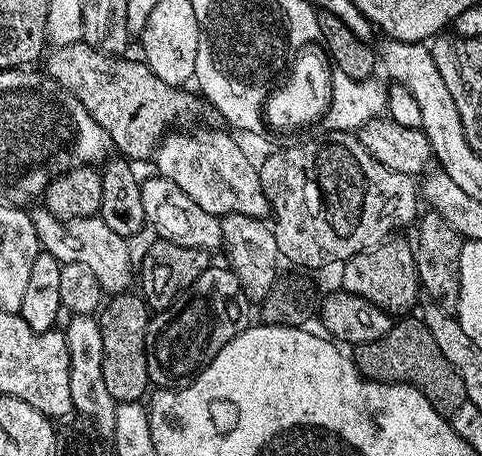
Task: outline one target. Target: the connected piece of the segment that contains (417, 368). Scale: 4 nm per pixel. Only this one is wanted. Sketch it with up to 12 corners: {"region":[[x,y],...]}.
{"region":[[420,320],[351,356],[361,376],[414,385],[446,419],[463,379]]}

